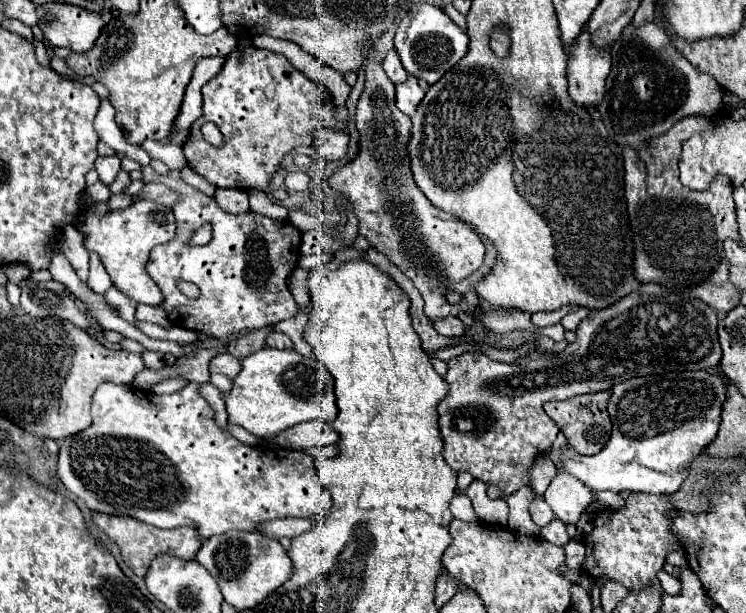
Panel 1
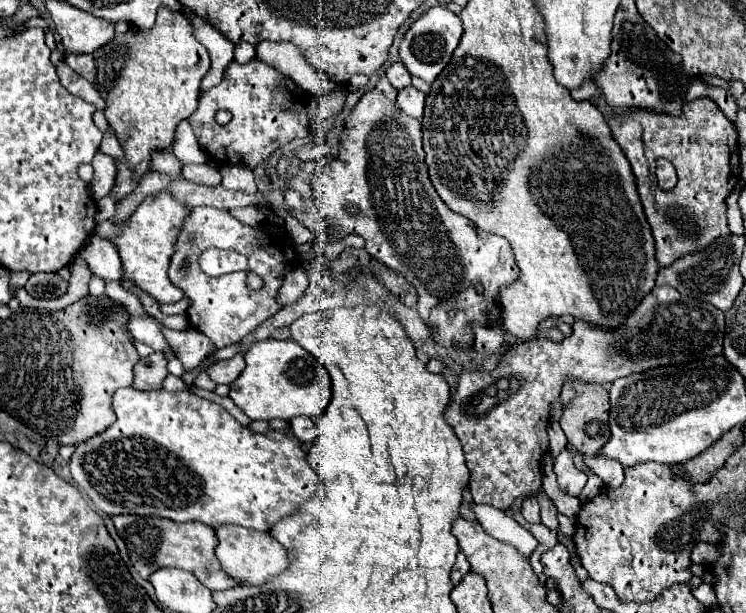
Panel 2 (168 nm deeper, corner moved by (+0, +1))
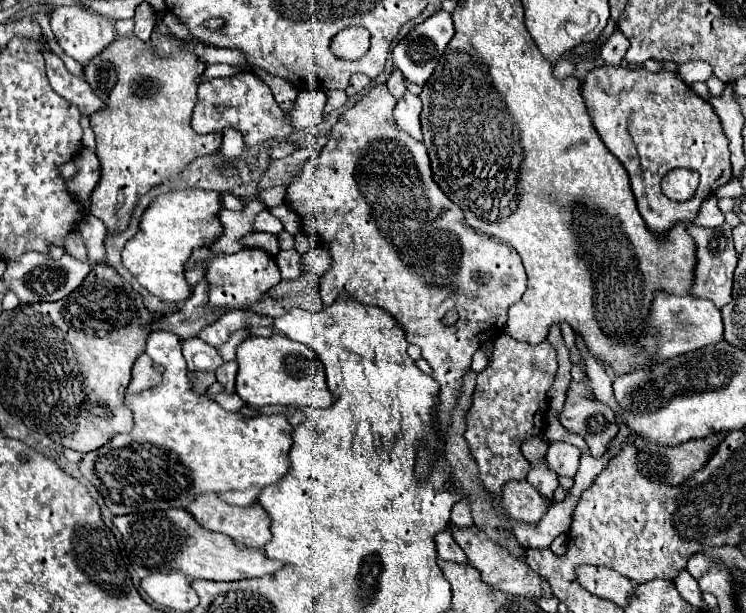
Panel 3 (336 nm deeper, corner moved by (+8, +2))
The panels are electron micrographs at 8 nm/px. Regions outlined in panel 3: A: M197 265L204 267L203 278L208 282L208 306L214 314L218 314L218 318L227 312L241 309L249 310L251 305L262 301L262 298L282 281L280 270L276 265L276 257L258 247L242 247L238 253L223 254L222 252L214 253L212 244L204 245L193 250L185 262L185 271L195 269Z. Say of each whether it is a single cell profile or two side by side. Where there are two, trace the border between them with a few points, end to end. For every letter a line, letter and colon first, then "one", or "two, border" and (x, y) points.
A: one

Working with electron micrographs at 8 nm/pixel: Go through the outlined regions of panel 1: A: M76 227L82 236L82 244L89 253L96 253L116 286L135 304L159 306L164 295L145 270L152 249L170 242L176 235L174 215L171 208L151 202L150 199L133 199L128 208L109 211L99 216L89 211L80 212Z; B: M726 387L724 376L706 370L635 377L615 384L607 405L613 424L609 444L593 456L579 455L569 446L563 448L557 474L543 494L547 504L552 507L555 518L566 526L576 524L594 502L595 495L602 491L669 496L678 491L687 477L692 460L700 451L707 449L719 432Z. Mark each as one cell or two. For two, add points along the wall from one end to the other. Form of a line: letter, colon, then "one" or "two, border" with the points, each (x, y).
A: one
B: two, border (557, 471), (566, 471), (577, 477), (595, 494)

